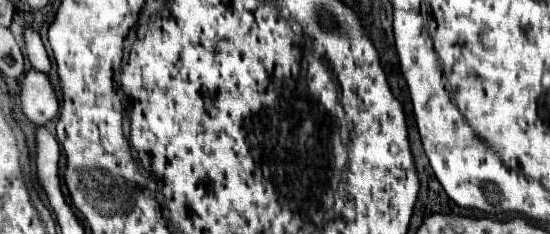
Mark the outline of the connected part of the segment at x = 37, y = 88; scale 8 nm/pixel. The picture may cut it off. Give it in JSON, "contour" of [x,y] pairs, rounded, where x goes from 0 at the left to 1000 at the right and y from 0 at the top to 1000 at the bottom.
{"contour":[[[60,291],[42,333],[35,419],[38,419],[38,479],[45,487],[49,513],[56,513],[67,538],[89,521],[107,470],[104,410],[96,393],[85,316],[67,308]]]}

